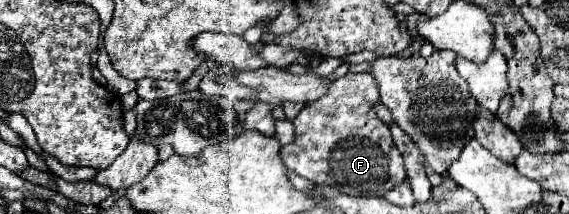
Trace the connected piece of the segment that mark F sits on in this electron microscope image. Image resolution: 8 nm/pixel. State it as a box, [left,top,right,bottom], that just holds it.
[281,73,405,197]

